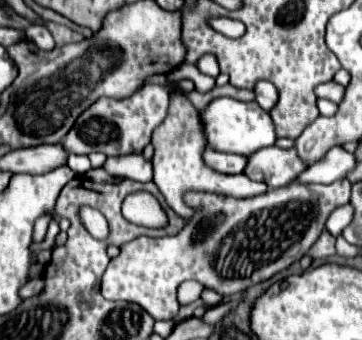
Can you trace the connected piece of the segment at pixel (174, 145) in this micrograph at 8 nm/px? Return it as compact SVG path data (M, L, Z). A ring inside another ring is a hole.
M174 92L174 96L170 98L170 108L168 108L166 120L162 122L162 126L158 126L154 130L152 146L154 146L154 182L160 188L160 192L164 194L168 206L178 216L182 216L184 220L190 220L190 216L194 216L194 210L190 206L186 206L182 200L182 194L188 190L216 192L216 194L226 194L226 196L234 196L234 198L252 198L252 196L264 194L268 190L266 184L254 182L244 174L218 174L216 170L208 168L202 160L204 144L206 144L206 140L202 138L198 110L190 104L190 100L186 100L184 94Z

